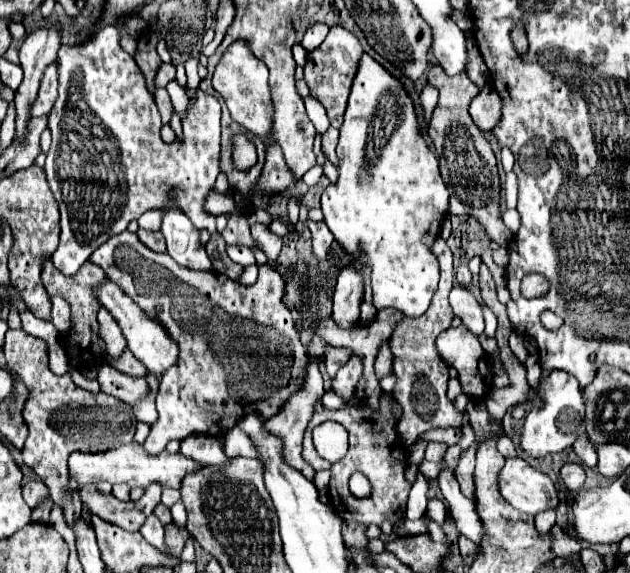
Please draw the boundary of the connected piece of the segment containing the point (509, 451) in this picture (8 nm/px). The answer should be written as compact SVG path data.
M501 437L501 439L497 441L497 449L499 449L499 453L501 453L505 459L519 455L519 449L515 447L515 443L513 443L509 437Z

